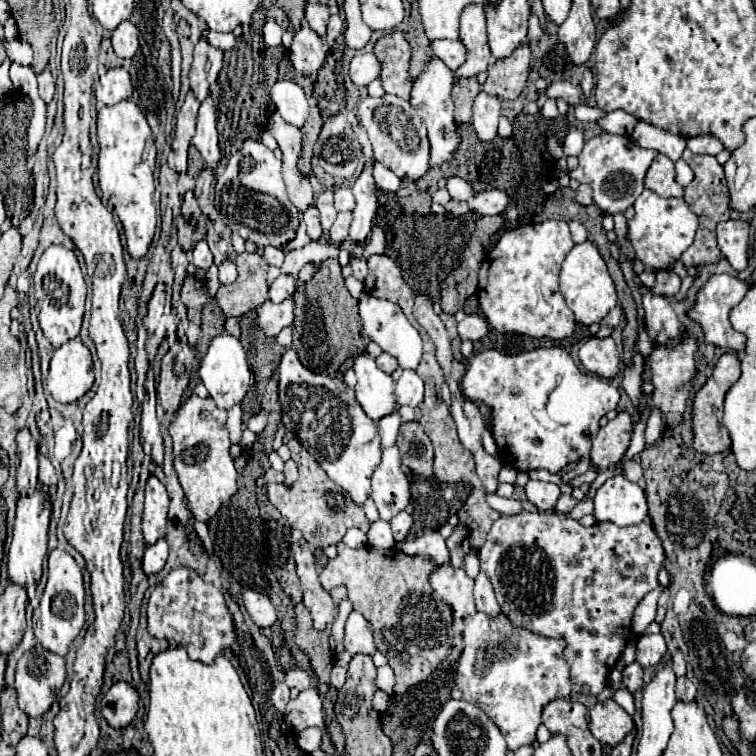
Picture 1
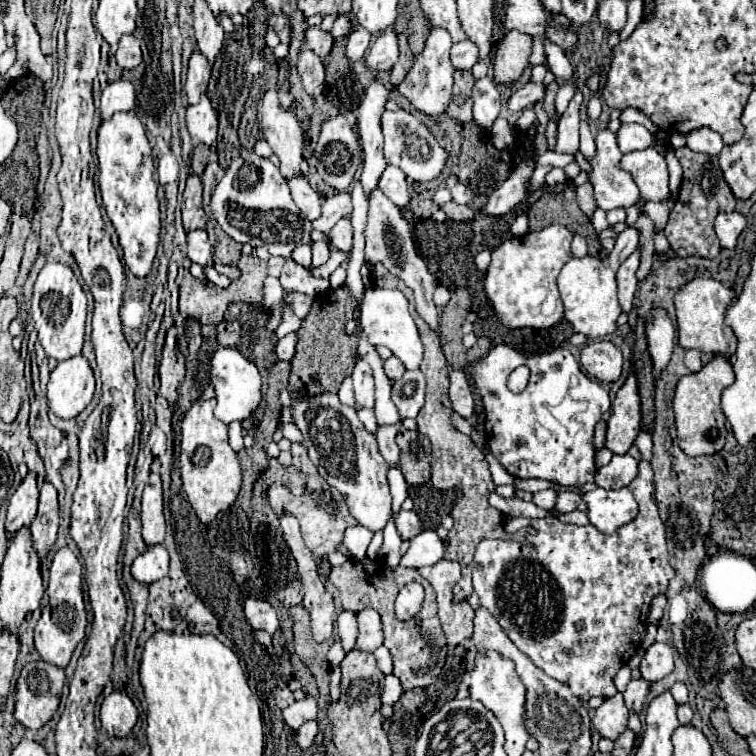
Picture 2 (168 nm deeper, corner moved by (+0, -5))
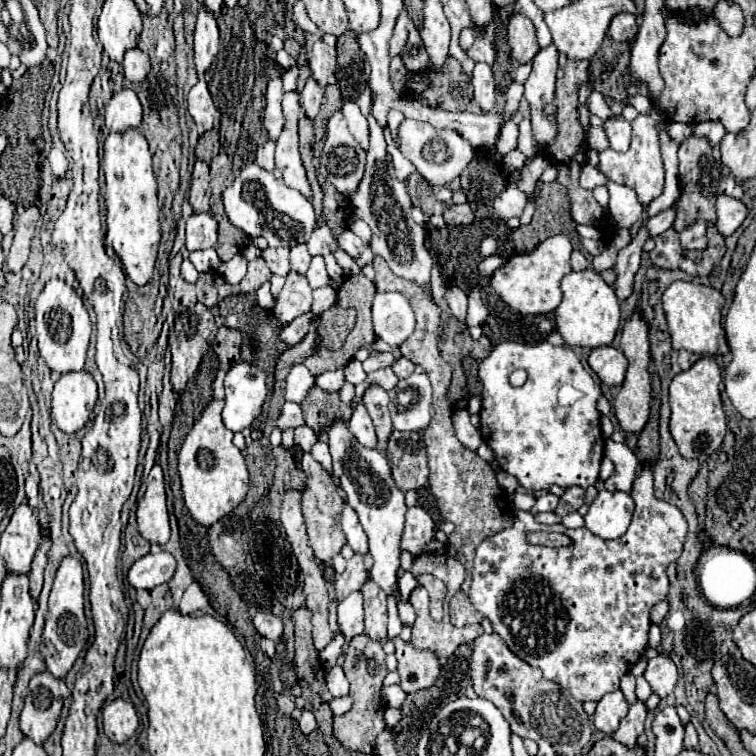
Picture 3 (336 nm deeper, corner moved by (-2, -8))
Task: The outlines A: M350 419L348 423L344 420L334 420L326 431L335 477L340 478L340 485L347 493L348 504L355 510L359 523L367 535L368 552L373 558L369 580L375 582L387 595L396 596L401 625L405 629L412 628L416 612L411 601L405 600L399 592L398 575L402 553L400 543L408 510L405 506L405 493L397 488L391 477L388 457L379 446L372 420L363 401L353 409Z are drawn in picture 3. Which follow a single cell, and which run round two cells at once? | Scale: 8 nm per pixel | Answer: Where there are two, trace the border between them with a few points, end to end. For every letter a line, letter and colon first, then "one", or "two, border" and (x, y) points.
A: two, border (348, 423), (347, 426), (350, 433), (360, 443), (367, 447), (379, 448)

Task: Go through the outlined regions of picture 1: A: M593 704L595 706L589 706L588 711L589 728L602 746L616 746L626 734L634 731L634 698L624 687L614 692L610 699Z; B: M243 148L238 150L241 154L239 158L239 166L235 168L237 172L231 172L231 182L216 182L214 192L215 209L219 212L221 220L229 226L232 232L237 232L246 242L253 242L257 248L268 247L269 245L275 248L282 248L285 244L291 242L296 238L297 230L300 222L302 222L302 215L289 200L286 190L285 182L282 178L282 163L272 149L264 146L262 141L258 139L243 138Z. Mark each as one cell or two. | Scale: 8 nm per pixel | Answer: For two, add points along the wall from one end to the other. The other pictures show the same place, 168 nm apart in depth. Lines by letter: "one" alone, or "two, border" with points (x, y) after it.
A: two, border (611, 697), (622, 707), (632, 717)
B: one

